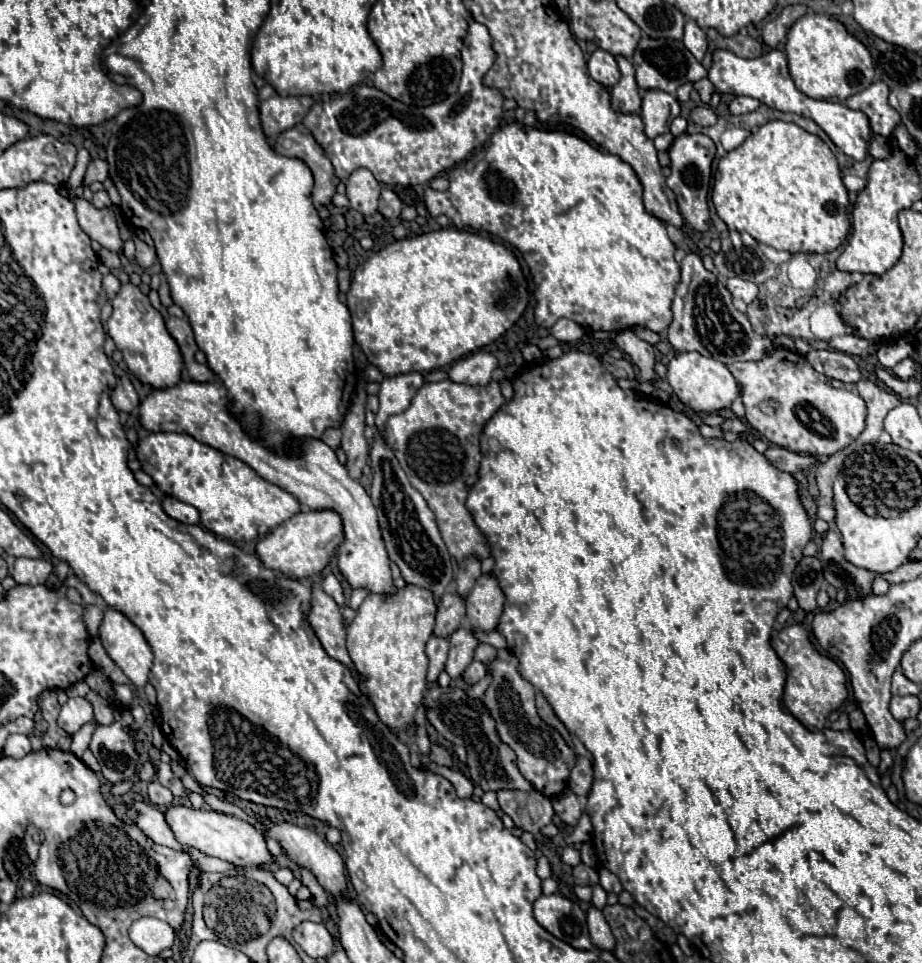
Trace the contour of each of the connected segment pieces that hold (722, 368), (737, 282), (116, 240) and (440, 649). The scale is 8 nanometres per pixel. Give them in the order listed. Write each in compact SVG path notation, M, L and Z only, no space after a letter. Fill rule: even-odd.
M678 353L668 363L668 383L674 395L694 409L696 413L714 413L720 409L728 409L732 401L738 397L738 383L728 371L728 367L716 359L702 357L700 353Z
M732 277L728 279L726 283L728 291L736 297L736 299L742 299L744 303L752 303L758 295L758 285L756 283L750 283L750 281L744 281L740 277Z
M76 199L74 205L78 213L78 223L90 239L98 241L108 251L114 253L124 251L124 241L120 239L120 229L110 209L96 209L86 199Z
M432 635L430 641L426 643L426 655L430 659L428 665L428 683L434 683L440 675L440 671L446 665L446 657L448 657L448 639L442 639L438 635Z

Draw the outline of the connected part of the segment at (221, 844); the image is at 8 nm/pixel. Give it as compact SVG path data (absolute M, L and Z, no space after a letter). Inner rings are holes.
M180 805L180 807L170 807L166 811L166 821L182 845L194 847L210 857L218 857L236 867L264 867L264 865L272 865L274 861L274 855L266 847L264 835L256 831L254 825L250 825L248 821L238 819L234 815L224 815L212 809L196 811Z

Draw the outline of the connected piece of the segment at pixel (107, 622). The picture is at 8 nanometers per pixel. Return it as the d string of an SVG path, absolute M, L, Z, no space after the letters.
M106 609L100 639L110 659L124 671L124 675L136 685L144 687L152 669L152 651L142 631L120 611Z

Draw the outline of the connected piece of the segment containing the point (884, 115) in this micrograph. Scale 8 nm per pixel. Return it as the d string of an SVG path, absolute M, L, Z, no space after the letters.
M884 81L872 83L862 93L850 97L844 101L846 107L858 109L868 115L870 127L876 135L882 135L886 139L892 137L896 125L900 123L900 115L894 107L888 105L888 85Z

